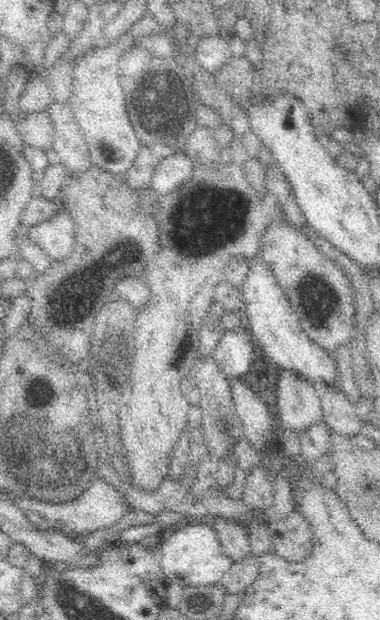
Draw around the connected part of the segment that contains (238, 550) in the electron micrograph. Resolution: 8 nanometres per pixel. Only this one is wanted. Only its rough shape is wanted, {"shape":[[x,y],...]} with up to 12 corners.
{"shape":[[222,517],[209,521],[232,566],[250,558],[245,528]]}

